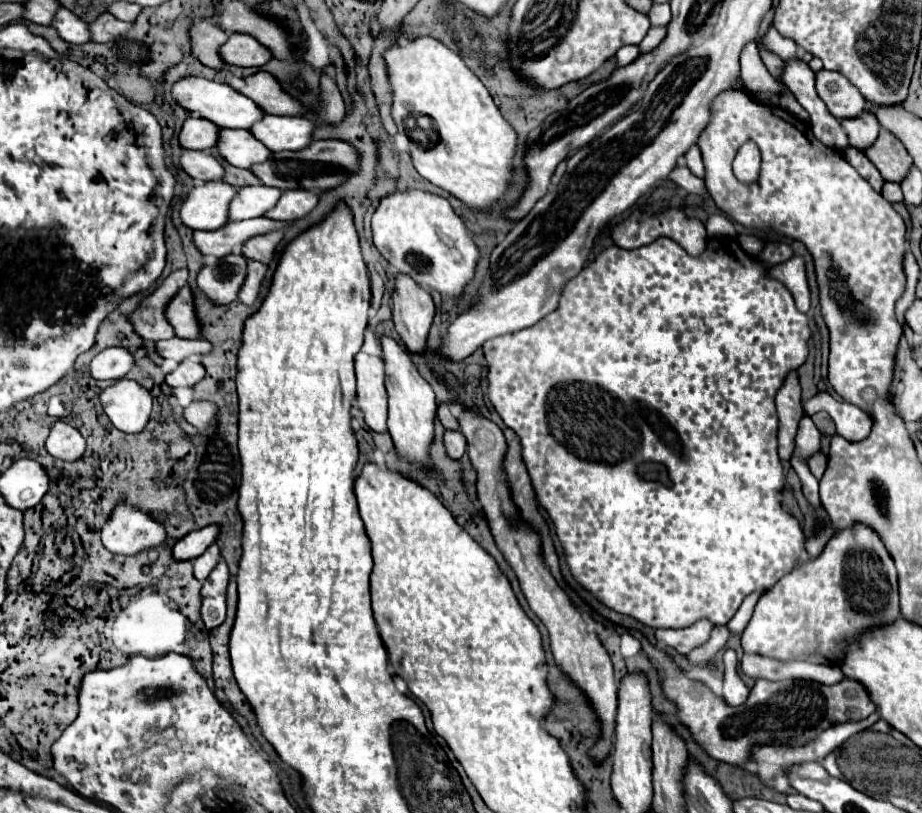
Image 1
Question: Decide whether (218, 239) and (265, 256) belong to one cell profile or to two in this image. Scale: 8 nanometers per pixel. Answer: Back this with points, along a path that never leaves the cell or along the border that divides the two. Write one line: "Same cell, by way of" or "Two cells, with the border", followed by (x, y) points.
Two cells, with the border (239, 253), (239, 249), (242, 247), (243, 241), (249, 240), (250, 238), (253, 238), (254, 236), (260, 234), (267, 234), (268, 232), (282, 230)

